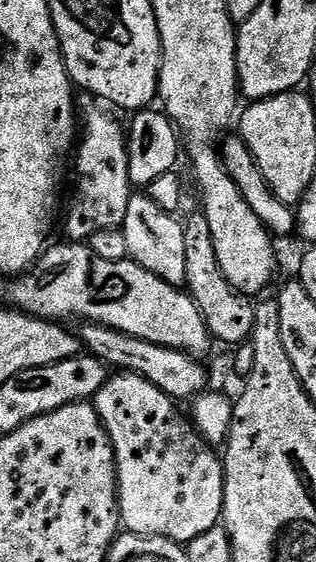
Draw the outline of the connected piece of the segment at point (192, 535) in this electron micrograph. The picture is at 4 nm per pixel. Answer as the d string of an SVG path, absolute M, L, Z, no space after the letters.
M116 372L102 384L102 388L96 393L94 405L116 453L116 485L120 496L120 520L127 533L141 534L147 538L169 538L172 542L187 544L198 536L202 536L202 532L210 532L210 528L217 526L224 513L224 464L221 455L209 445L207 439L199 433L187 417L184 419L180 415L180 410L176 407L179 405L169 394L162 392L162 388L150 384L150 380L146 380L141 374Z

